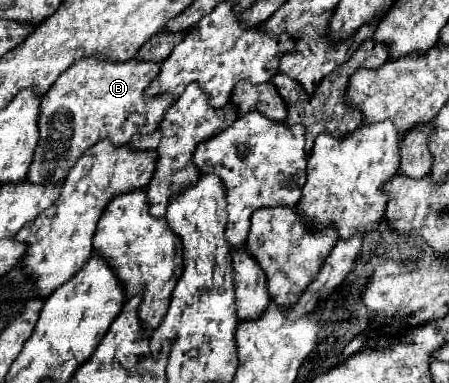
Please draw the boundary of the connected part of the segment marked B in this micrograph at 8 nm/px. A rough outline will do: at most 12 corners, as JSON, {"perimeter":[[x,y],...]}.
{"perimeter":[[80,59],[40,103],[28,183],[160,127],[160,63]]}

